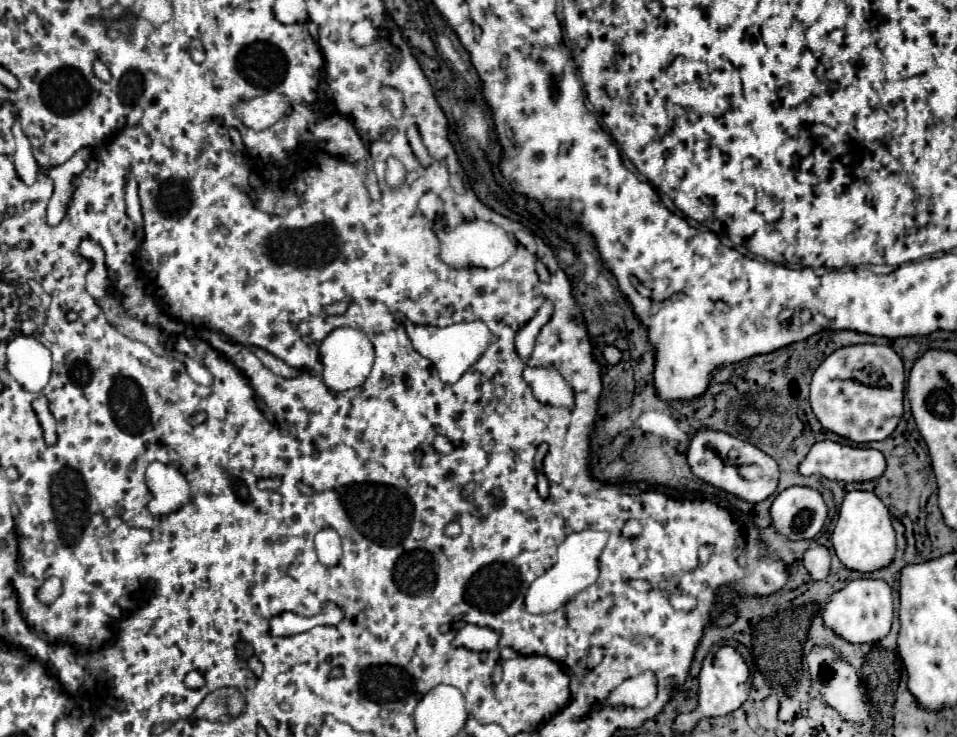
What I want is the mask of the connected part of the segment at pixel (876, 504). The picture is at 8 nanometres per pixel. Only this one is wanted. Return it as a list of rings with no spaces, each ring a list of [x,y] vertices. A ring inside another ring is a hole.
[[[848,492],[838,514],[836,528],[832,532],[832,544],[836,550],[836,556],[840,562],[858,572],[870,572],[878,570],[880,566],[886,566],[896,552],[896,535],[895,531],[890,528],[890,514],[888,508],[882,504],[882,500],[872,494],[872,492]],[[882,532],[892,532],[892,536],[882,536]],[[874,564],[874,568],[870,568]]]

